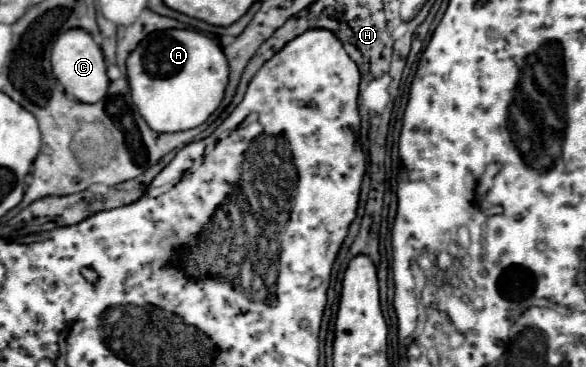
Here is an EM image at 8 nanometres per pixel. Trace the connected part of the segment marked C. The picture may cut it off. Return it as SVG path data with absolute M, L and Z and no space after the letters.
M81 28L63 32L53 44L51 64L53 64L53 74L61 82L65 92L75 96L77 100L93 104L93 102L99 102L107 94L109 78L107 78L107 70L105 70L105 56L89 32L85 32Z

